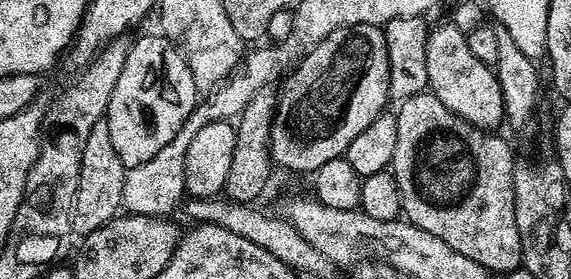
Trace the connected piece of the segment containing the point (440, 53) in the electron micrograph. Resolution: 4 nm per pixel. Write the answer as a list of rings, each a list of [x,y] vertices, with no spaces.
[[[453,23],[434,25],[426,40],[428,51],[428,86],[448,111],[460,115],[468,123],[487,131],[497,130],[505,118],[504,99],[495,70],[469,49],[467,34],[460,32]]]

